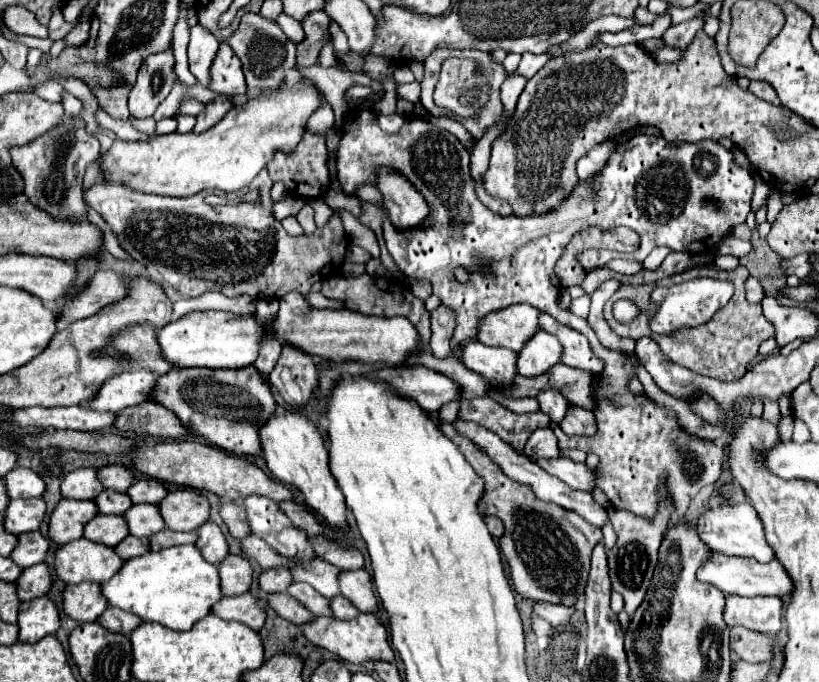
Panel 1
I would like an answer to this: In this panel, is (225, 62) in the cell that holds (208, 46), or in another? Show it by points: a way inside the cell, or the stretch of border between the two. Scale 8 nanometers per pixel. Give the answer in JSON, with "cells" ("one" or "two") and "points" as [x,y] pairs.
{"cells":"two","points":[[209,87],[211,81],[210,71],[212,68],[212,63],[214,63],[214,59],[218,54],[218,49],[220,48],[221,44]]}

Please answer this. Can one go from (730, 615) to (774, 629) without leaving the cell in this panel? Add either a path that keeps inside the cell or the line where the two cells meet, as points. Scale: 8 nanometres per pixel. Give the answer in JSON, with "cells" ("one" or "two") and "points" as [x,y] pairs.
{"cells":"one","points":[[735,609]]}

